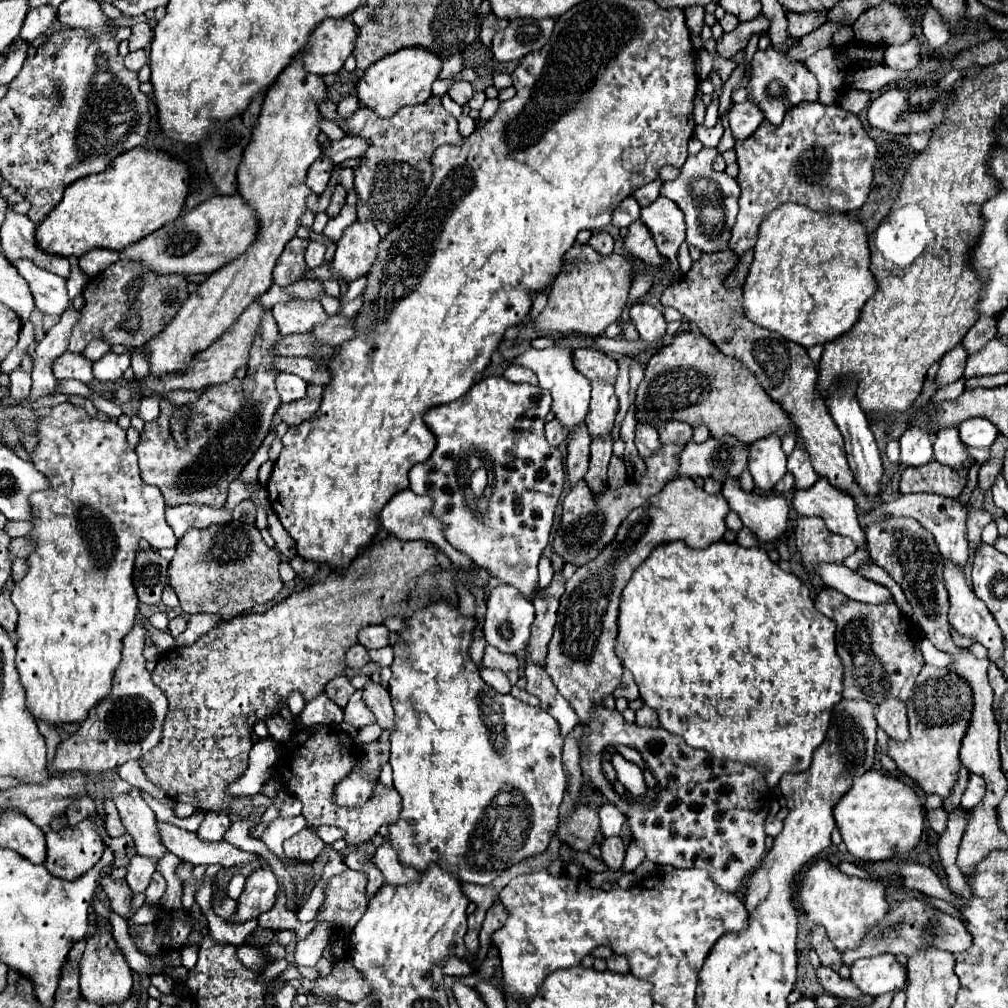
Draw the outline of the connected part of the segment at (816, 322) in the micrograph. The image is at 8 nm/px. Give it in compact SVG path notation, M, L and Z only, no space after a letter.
M782 204L760 226L754 262L744 282L744 316L754 324L778 332L804 348L832 342L854 326L862 306L874 294L876 280L870 272L866 230L846 214L822 214L800 204Z

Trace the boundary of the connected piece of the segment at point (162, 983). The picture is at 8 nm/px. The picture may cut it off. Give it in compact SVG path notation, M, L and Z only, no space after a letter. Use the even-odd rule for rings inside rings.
M159 973L151 976L151 984L155 986L161 993L170 994L173 992L175 981L170 976Z

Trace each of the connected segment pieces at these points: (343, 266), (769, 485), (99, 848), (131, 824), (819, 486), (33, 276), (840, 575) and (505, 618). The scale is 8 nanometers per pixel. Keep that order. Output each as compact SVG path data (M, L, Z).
M356 220L350 228L344 230L342 238L336 242L334 262L330 266L308 268L303 278L334 278L334 280L342 278L350 282L360 276L366 276L370 264L374 262L378 242L380 242L380 234L370 220L366 222Z
M768 436L750 444L748 470L760 494L772 492L774 484L786 474L786 454L780 448L778 436Z
M96 814L96 816L88 816L82 822L78 822L76 826L66 826L58 832L48 832L46 834L46 860L44 866L58 878L66 878L66 880L74 880L80 874L88 872L90 868L94 868L102 854L104 854L104 840L100 836L100 828L104 828L104 816Z
M110 780L104 784L104 788L106 794L112 796L126 832L134 838L136 854L160 860L168 850L160 840L156 816L150 806L142 800L140 790L124 780Z
M820 478L812 488L796 490L792 504L802 516L820 516L826 520L830 532L852 538L858 548L866 544L864 530L858 526L858 510L854 498L834 488L828 480Z
M18 258L12 262L12 266L28 282L30 292L36 302L36 308L42 314L60 316L66 310L66 306L70 304L70 298L66 292L66 280L62 280L62 276L56 276L48 270L38 268L28 258Z
M822 564L816 568L816 572L820 574L822 582L828 588L834 588L838 592L842 592L844 596L856 600L856 602L864 602L864 604L892 604L894 598L890 594L888 588L862 578L858 572L846 568L846 566L836 566L836 564Z
M500 584L492 588L488 598L486 622L484 622L484 638L490 646L496 646L500 652L506 652L506 654L518 654L520 650L526 648L532 622L534 622L534 606L530 600L518 596L514 588L510 588L508 584Z

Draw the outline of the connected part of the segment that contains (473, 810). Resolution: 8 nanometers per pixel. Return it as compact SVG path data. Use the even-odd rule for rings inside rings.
M448 598L438 600L432 606L416 610L410 618L404 618L404 628L398 632L398 642L394 648L394 662L392 662L392 678L388 684L388 692L392 696L394 706L394 728L390 732L390 764L394 770L394 788L402 796L402 812L400 820L390 826L390 840L400 850L400 858L404 864L414 866L416 870L424 870L430 862L440 864L448 872L460 876L462 882L472 884L488 884L496 876L500 876L506 868L522 862L528 856L540 854L548 848L550 838L554 836L556 822L558 822L558 808L564 800L564 794L568 792L568 774L562 764L562 744L564 736L560 734L558 722L540 706L528 706L520 700L516 700L512 694L498 694L494 688L490 688L482 676L478 666L472 662L468 648L474 640L474 628L476 628L474 616L462 616L460 608L454 606Z

